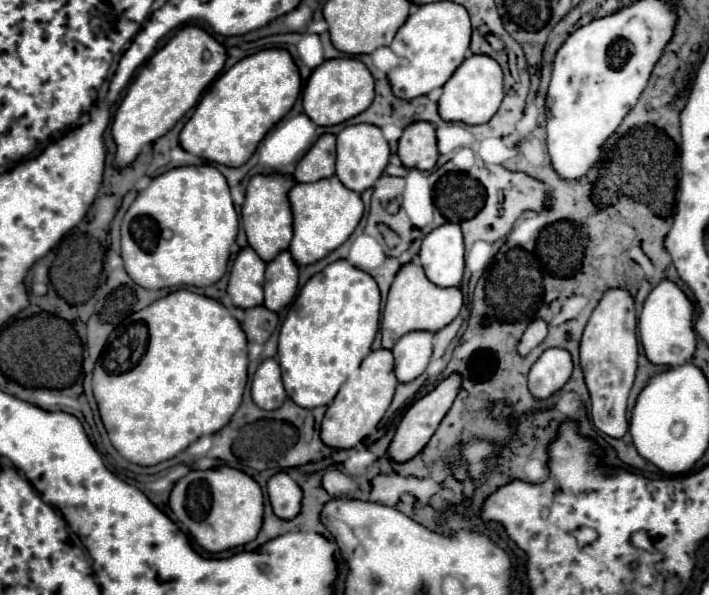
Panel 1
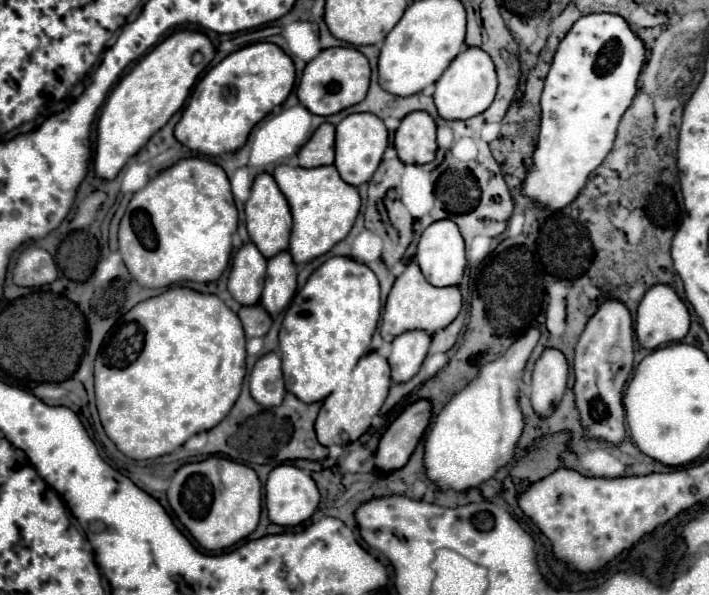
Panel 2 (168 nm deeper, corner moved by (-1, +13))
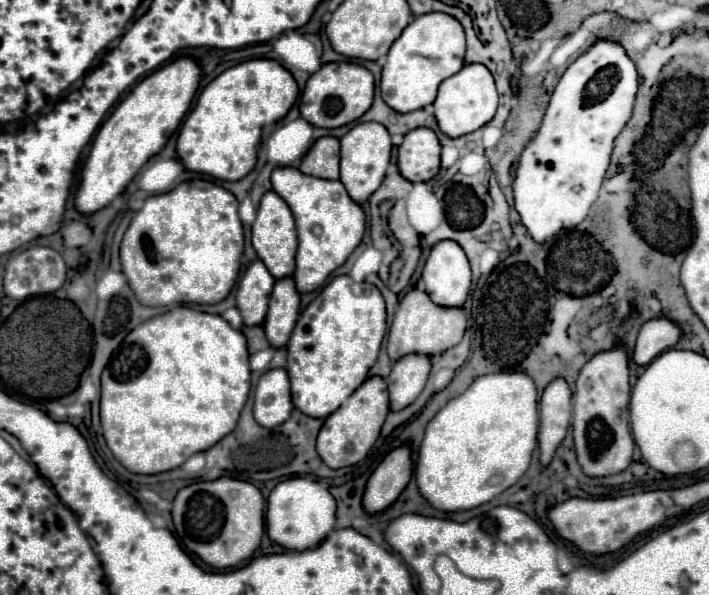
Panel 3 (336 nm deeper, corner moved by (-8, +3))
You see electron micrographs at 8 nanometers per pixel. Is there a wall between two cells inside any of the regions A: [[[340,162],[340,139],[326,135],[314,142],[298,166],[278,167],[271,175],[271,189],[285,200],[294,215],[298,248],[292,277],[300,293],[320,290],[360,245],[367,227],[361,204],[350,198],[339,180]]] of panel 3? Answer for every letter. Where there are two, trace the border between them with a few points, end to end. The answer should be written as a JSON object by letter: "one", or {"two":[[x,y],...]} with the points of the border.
{"A":{"two":[[298,166],[302,172],[309,175],[338,180]]}}

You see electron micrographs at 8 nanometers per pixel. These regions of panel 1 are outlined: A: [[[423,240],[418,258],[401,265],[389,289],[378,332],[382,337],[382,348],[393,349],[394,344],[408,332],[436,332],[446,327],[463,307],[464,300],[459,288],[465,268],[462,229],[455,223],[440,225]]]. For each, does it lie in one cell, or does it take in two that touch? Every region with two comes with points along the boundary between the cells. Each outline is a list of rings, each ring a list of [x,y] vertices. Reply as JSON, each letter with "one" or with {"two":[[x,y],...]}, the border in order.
{"A":{"two":[[418,258],[424,273],[435,284],[442,287],[458,286]]}}

